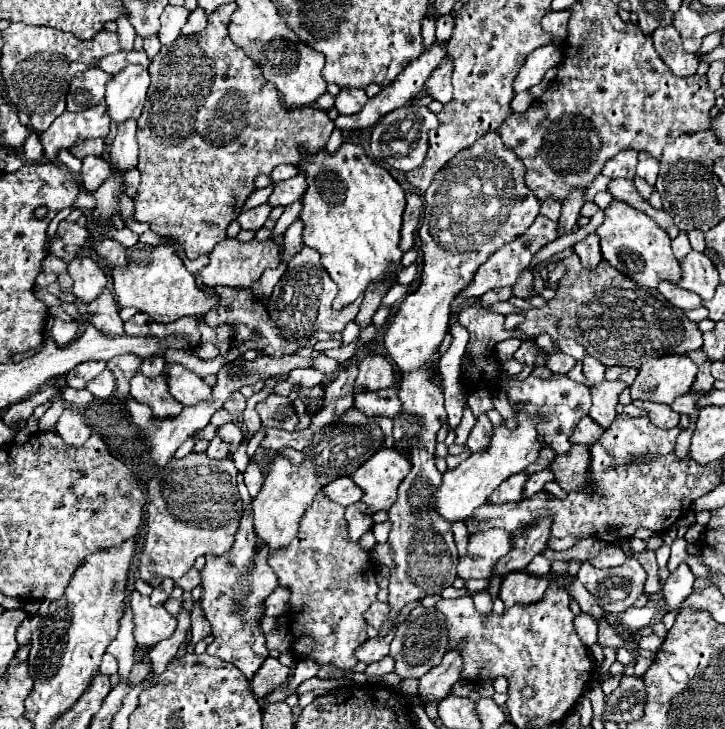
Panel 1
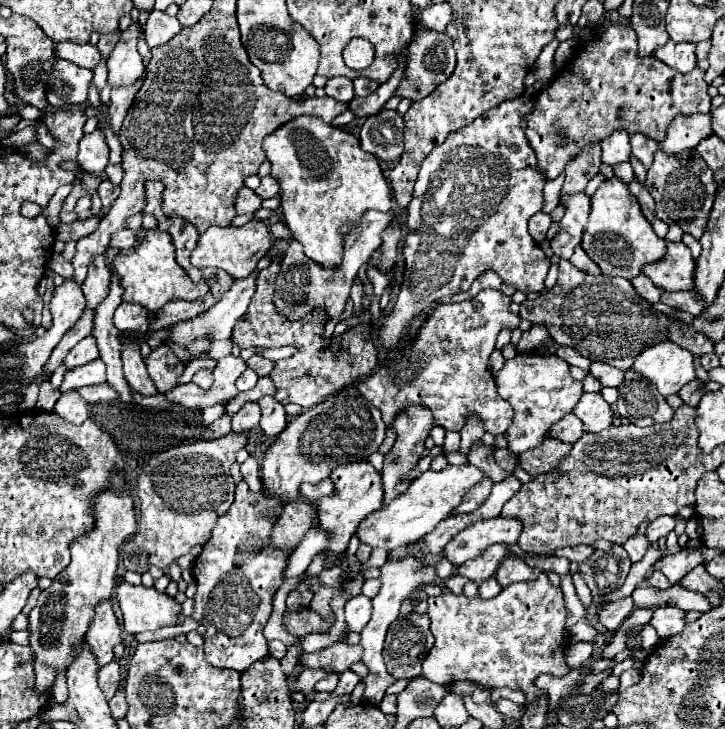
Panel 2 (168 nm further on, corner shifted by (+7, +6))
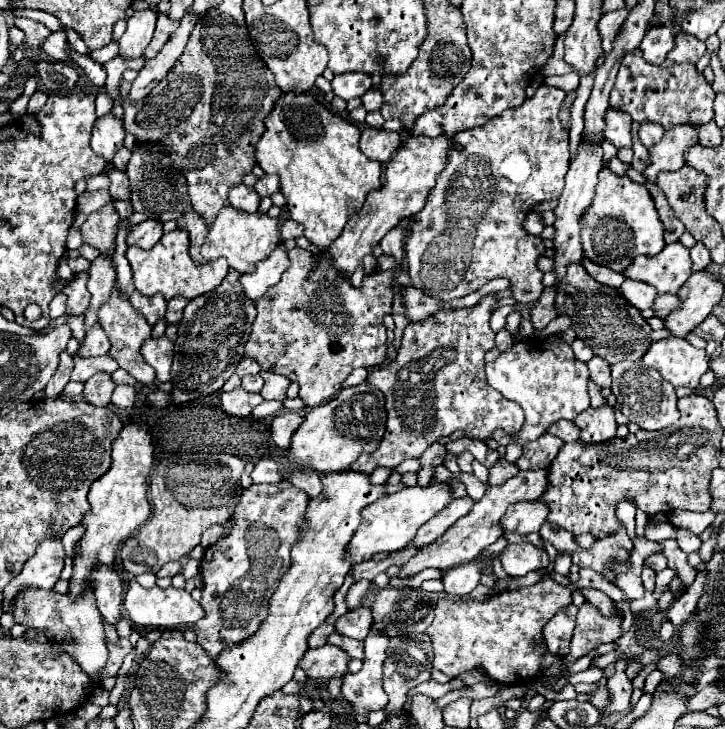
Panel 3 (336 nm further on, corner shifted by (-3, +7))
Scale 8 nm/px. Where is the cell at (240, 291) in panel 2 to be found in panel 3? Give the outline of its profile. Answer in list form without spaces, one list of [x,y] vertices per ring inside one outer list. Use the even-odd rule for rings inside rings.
[[[280,243],[270,257],[266,257],[264,261],[256,263],[256,269],[248,275],[242,275],[240,283],[244,285],[244,291],[248,293],[248,297],[252,301],[256,301],[258,297],[262,297],[272,285],[276,285],[280,281],[280,275],[288,269],[288,251],[284,247],[284,243]]]

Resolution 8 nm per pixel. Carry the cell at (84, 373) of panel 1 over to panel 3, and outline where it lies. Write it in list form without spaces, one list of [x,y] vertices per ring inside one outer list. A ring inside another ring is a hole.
[[[96,325],[96,329],[88,329],[86,331],[86,339],[80,347],[82,357],[96,357],[96,355],[108,355],[110,351],[110,341],[104,333],[104,329],[100,325]]]

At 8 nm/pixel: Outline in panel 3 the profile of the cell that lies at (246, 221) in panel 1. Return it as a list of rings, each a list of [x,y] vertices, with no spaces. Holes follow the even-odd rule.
[[[238,185],[238,187],[232,187],[230,189],[228,201],[236,209],[242,209],[246,213],[256,213],[258,211],[258,205],[260,205],[260,195],[252,187]]]

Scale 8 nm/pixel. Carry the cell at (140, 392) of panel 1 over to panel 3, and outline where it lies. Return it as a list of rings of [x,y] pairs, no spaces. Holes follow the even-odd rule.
[[[114,285],[114,289],[112,289],[112,297],[102,305],[102,309],[100,309],[100,325],[104,327],[104,331],[106,331],[106,335],[110,337],[110,341],[112,341],[112,347],[110,347],[110,357],[124,369],[124,371],[128,371],[138,383],[146,383],[146,385],[150,385],[150,383],[154,383],[154,369],[144,361],[144,357],[140,355],[140,345],[150,337],[150,331],[152,331],[152,327],[148,325],[148,321],[146,321],[146,317],[142,315],[142,313],[136,313],[134,309],[132,309],[132,305],[130,305],[130,301],[126,299],[126,297],[120,297],[120,291],[116,289],[116,285]]]

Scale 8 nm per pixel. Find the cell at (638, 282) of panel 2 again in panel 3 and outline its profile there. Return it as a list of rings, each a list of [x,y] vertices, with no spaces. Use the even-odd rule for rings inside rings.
[[[630,279],[624,281],[618,293],[620,297],[624,297],[624,301],[628,301],[630,307],[636,307],[638,311],[650,309],[656,297],[656,289],[652,289],[652,285],[642,283],[642,281],[630,281]]]

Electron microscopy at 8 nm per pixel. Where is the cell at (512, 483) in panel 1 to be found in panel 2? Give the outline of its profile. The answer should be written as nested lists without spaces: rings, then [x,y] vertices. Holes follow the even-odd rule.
[[[490,478],[482,480],[478,486],[474,486],[462,500],[462,504],[458,506],[458,510],[454,512],[474,512],[478,506],[482,506],[486,502],[486,498],[490,496],[490,490],[492,490],[494,482],[490,482]]]

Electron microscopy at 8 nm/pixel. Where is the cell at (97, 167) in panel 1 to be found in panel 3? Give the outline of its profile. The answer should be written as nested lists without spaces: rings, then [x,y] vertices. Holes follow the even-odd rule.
[[[106,113],[104,117],[96,119],[96,125],[92,129],[92,149],[106,161],[112,161],[114,153],[122,147],[124,141],[124,123],[114,113]]]

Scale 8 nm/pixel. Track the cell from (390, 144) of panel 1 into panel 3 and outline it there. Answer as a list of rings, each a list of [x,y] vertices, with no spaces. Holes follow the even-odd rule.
[[[366,127],[360,137],[360,151],[374,161],[386,163],[400,147],[400,133]]]

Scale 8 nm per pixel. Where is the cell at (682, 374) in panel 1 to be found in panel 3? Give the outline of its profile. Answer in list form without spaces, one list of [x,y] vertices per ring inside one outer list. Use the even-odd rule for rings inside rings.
[[[668,337],[668,339],[662,339],[658,343],[654,343],[642,357],[644,365],[656,369],[668,383],[672,383],[674,387],[690,387],[690,389],[696,389],[698,387],[698,381],[700,377],[708,371],[708,355],[704,349],[696,349],[692,347],[686,339],[680,339],[680,337]]]

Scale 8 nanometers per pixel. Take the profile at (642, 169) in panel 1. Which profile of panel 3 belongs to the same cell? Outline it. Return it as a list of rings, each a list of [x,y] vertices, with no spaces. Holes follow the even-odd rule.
[[[644,121],[642,127],[640,127],[640,139],[642,139],[642,145],[644,145],[646,149],[652,147],[656,141],[660,141],[662,135],[664,135],[662,125],[656,125],[656,123],[650,123],[650,121]]]

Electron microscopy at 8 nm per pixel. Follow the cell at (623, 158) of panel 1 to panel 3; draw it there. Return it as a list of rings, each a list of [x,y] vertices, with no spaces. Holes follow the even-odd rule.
[[[608,107],[608,113],[604,119],[606,119],[604,137],[610,139],[618,149],[620,147],[632,147],[632,135],[630,135],[632,117],[628,117],[628,113],[624,113],[624,111]]]

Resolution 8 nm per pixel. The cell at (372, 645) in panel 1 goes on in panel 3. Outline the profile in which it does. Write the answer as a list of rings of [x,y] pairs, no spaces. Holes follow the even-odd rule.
[[[324,645],[318,649],[308,649],[300,659],[300,669],[308,675],[308,679],[324,679],[330,681],[348,671],[348,653],[334,645]]]

